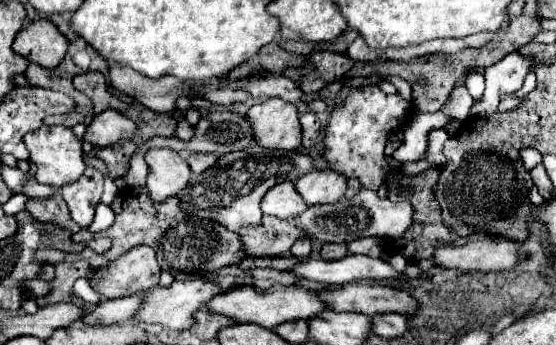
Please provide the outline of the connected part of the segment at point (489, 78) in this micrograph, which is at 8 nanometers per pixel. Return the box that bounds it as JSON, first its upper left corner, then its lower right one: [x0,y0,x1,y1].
[471,51,533,117]

